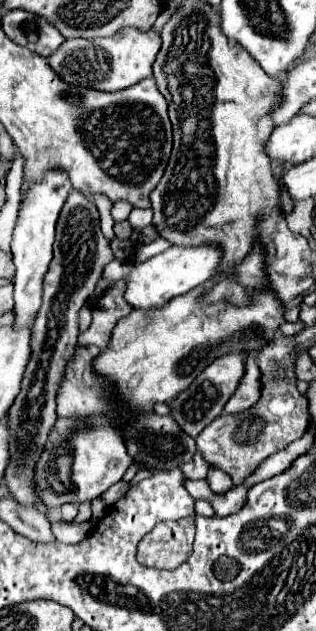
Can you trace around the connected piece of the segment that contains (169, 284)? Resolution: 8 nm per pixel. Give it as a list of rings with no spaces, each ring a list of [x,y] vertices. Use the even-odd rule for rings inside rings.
[[[201,243],[201,245],[193,245],[193,247],[181,247],[181,245],[173,245],[169,247],[165,253],[159,253],[155,257],[151,257],[145,263],[127,263],[121,259],[111,261],[105,271],[103,277],[105,279],[121,279],[127,277],[127,291],[125,291],[125,299],[127,303],[131,303],[135,309],[149,309],[149,307],[161,307],[163,303],[167,303],[169,299],[187,293],[189,289],[209,281],[211,277],[215,277],[219,273],[219,265],[221,265],[221,247],[217,243]]]

